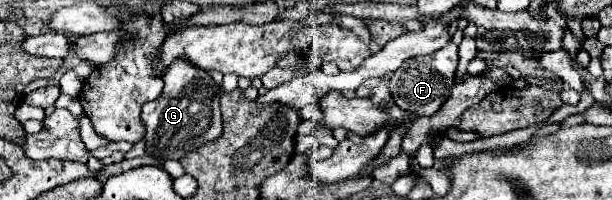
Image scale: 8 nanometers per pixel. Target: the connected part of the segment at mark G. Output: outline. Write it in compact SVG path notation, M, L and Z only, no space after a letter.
M173 61L171 69L163 75L163 91L155 101L149 101L141 109L141 119L145 125L145 153L157 157L159 161L181 159L189 151L215 141L223 133L221 109L219 109L219 85L193 65L183 61Z

